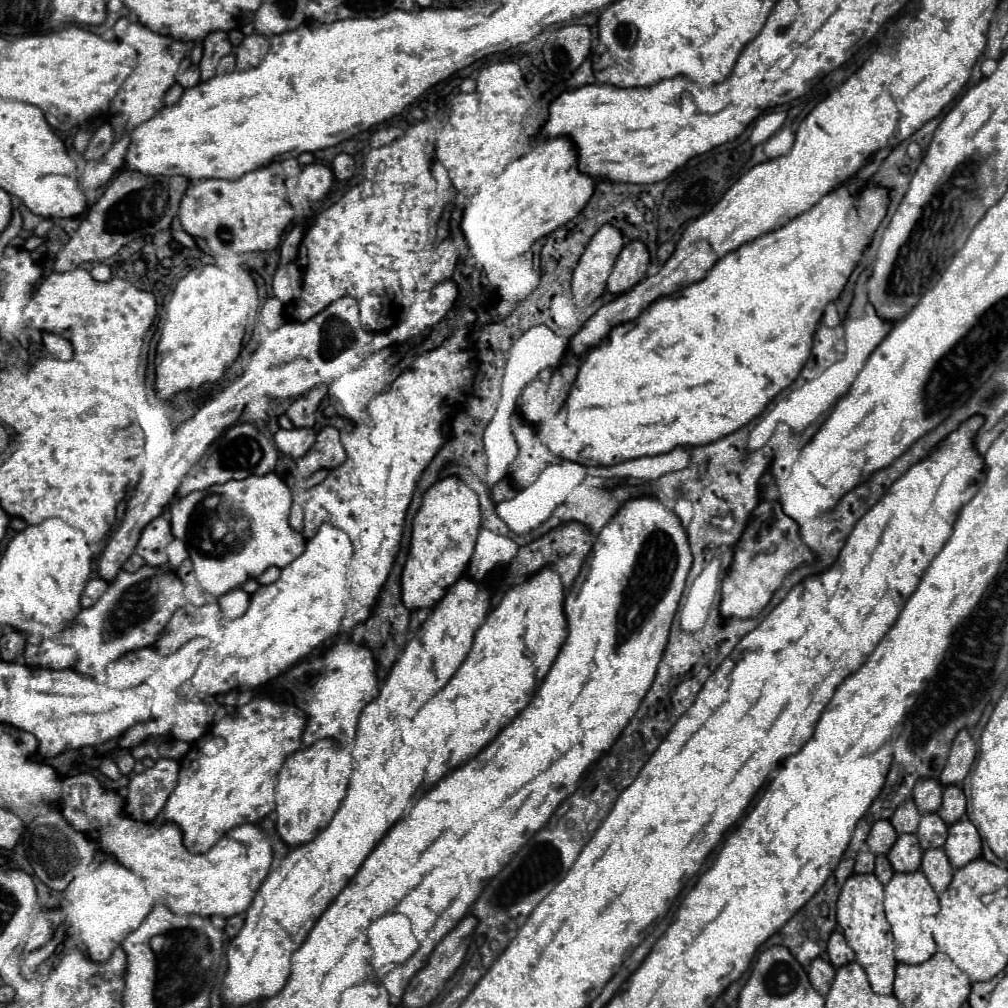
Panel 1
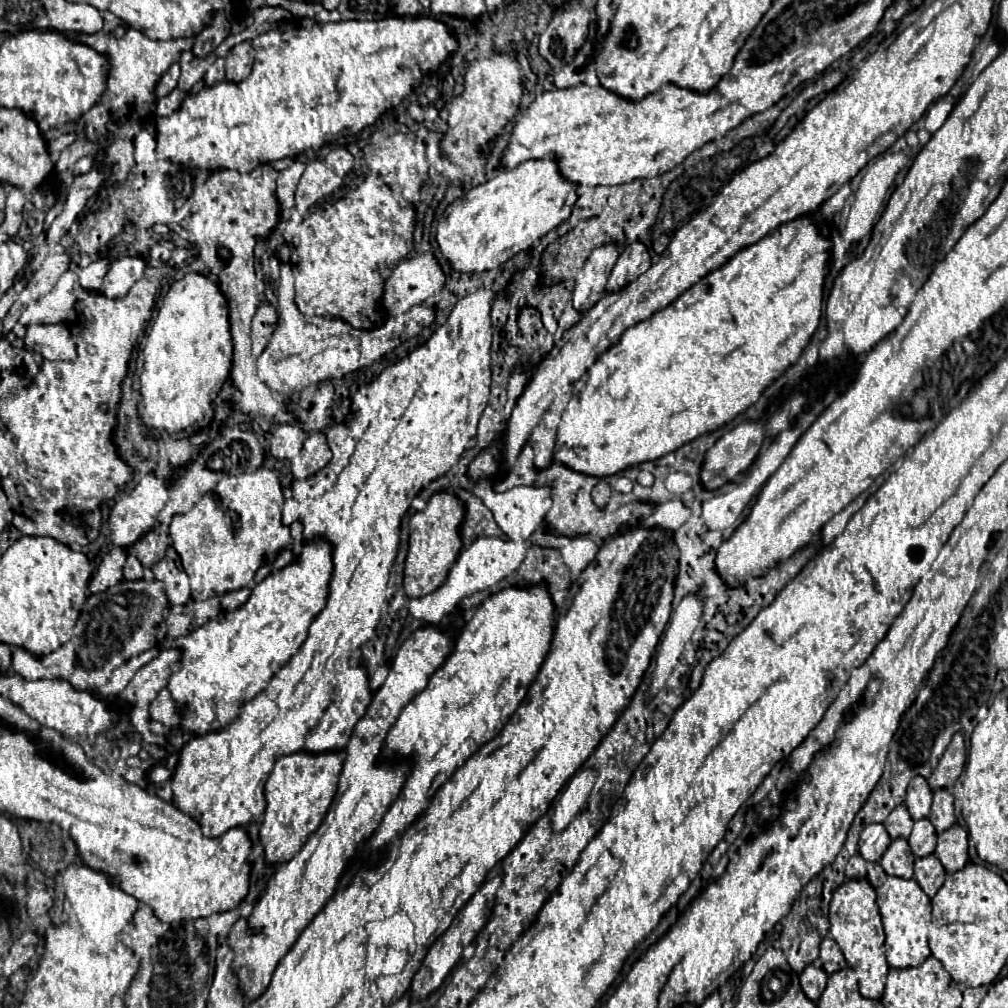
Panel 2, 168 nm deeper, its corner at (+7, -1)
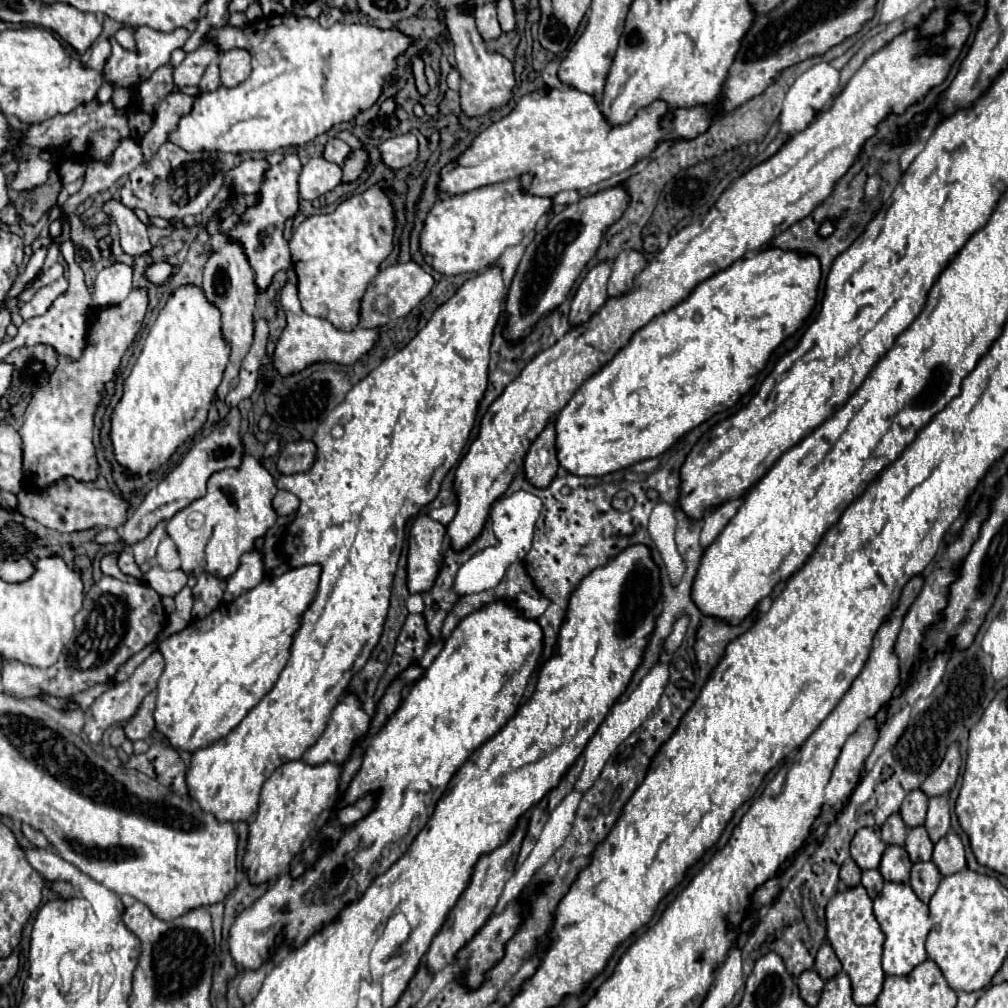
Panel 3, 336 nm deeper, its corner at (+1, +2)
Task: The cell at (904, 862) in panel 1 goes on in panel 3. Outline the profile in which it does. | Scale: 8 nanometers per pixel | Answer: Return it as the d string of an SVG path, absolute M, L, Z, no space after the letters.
M886 847L880 867L878 871L884 875L886 881L894 881L894 883L908 883L910 879L910 859L908 853L904 851L904 847Z

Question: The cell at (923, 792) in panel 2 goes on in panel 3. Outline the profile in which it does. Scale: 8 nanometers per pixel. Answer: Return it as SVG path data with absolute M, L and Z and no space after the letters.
M916 789L916 791L908 793L902 807L900 807L900 815L902 815L904 825L908 829L922 825L926 819L926 809L928 809L928 797L924 791Z

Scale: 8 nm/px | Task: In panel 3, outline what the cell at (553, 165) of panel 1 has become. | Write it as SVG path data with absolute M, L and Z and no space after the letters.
M530 175L474 189L464 195L444 195L430 209L420 231L420 253L424 261L442 275L478 273L504 253L508 245L518 245L524 233L534 231L538 219L550 211L552 201L528 195Z

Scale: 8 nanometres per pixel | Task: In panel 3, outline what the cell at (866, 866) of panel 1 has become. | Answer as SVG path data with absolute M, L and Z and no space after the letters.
M846 859L842 863L842 869L840 869L840 881L844 883L846 889L852 889L852 887L858 887L860 885L860 869L858 865L852 861L852 859Z

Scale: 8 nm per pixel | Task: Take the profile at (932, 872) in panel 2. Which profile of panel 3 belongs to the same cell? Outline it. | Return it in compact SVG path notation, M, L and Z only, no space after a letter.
M920 861L920 863L914 863L912 865L912 871L910 871L910 887L914 889L914 893L918 895L920 901L928 903L930 897L934 895L934 891L938 889L938 883L940 883L942 875L938 871L938 867L928 861Z

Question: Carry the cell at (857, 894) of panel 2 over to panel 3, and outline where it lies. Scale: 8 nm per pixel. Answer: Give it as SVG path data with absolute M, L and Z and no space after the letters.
M854 887L836 893L826 905L826 939L842 963L844 973L852 983L852 999L856 1005L872 1005L884 983L882 971L882 945L884 935L872 913L872 899L864 887Z

